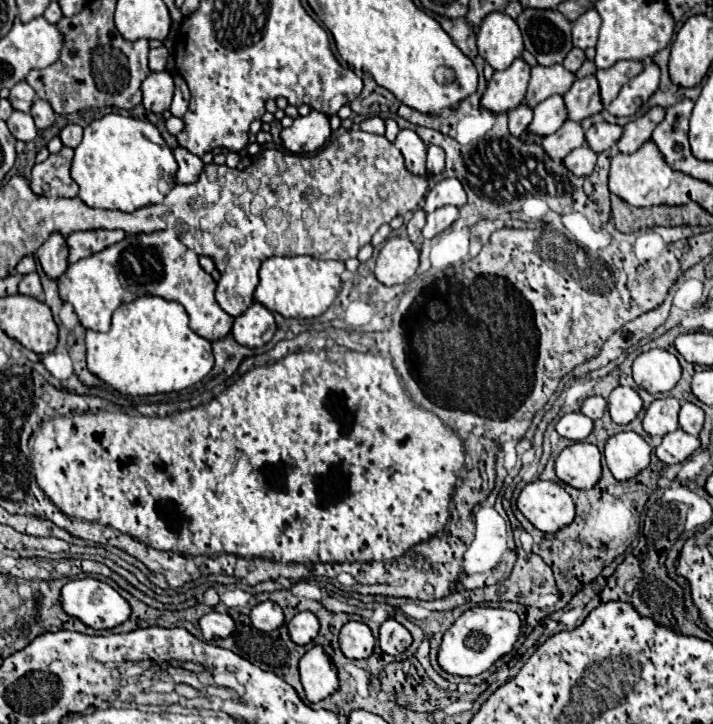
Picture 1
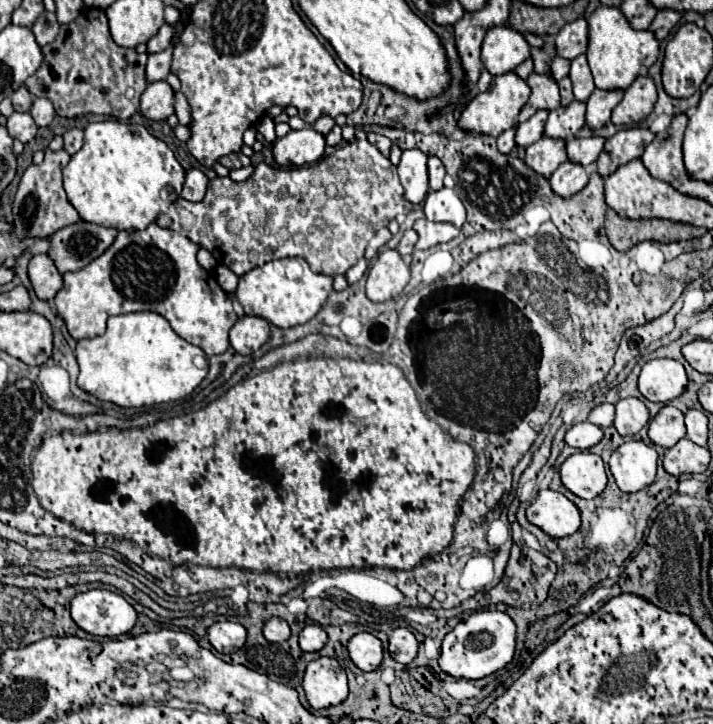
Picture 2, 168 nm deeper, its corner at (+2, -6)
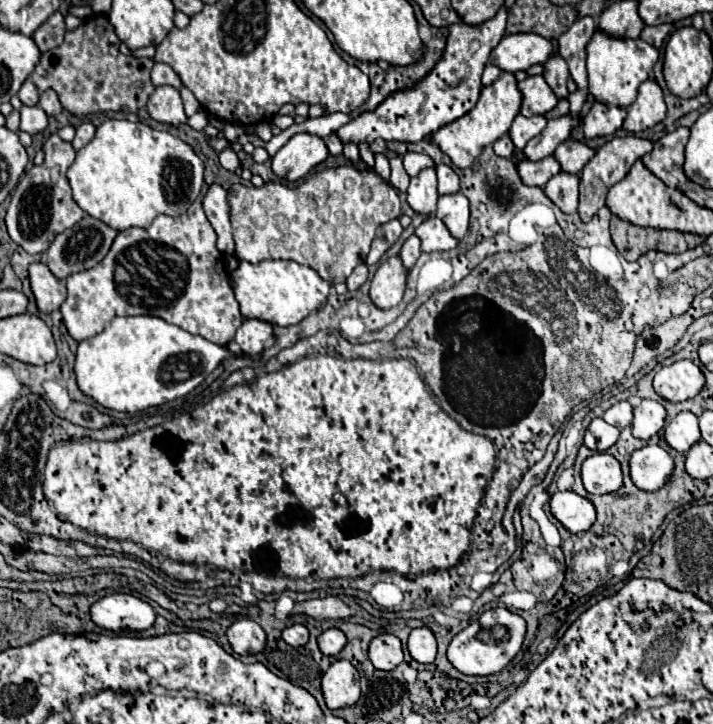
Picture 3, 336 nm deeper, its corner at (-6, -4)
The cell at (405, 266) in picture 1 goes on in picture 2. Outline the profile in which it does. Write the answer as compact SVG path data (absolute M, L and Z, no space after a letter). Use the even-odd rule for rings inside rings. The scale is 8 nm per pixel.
M386 248L372 264L366 280L366 296L372 302L396 298L410 280L410 266L402 260L398 250Z

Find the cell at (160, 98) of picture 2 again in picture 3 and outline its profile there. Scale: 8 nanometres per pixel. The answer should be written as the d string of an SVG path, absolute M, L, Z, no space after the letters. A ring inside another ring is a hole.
M160 86L152 92L152 96L148 100L148 114L156 122L172 124L172 126L186 124L186 120L188 120L188 116L184 114L180 92L172 86Z

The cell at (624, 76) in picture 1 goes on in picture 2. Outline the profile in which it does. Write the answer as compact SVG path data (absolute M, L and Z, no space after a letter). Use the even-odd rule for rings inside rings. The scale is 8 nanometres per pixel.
M596 88L586 102L588 104L586 124L590 128L604 126L610 120L610 112L622 100L622 96L624 96L624 90L600 90L600 88Z

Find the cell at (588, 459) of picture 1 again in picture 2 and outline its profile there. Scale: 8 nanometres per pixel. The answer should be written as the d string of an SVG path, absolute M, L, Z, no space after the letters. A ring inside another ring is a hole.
M576 452L560 466L562 484L580 498L596 498L606 488L606 470L598 454Z

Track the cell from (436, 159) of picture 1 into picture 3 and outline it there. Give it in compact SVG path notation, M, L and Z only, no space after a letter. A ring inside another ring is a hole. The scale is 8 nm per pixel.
M438 164L436 166L436 174L438 174L438 192L440 194L454 194L454 192L460 190L458 174L450 166Z

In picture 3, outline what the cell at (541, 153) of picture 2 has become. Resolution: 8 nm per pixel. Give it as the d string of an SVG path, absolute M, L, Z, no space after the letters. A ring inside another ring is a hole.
M550 156L538 162L530 162L530 160L522 160L518 164L518 176L522 178L522 182L526 182L526 186L538 186L544 188L546 182L556 176L560 172L560 164Z

